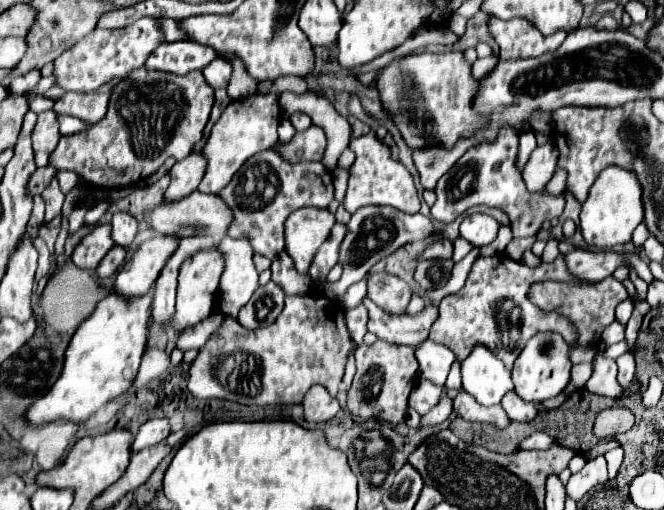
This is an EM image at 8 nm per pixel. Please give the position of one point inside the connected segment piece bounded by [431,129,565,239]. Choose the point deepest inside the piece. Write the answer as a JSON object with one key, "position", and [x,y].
{"position":[486,175]}

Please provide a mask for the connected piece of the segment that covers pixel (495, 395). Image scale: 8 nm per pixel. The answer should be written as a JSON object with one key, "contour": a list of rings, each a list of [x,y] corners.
{"contour":[[[485,347],[473,349],[473,353],[461,365],[463,391],[475,397],[481,405],[499,405],[505,393],[513,391],[511,373],[489,353]]]}

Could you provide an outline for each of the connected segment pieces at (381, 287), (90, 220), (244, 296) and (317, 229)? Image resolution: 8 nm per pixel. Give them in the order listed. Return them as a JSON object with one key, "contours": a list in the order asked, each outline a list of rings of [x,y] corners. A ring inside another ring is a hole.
{"contours":[[[[371,273],[367,279],[367,297],[389,313],[405,311],[411,299],[411,287],[395,275]]],[[[97,203],[93,205],[87,215],[85,215],[85,225],[95,225],[97,221],[101,221],[101,217],[105,217],[105,211],[107,211],[109,203]]],[[[225,237],[219,245],[225,255],[225,273],[219,285],[219,309],[227,317],[237,317],[239,309],[257,289],[257,271],[253,265],[253,247],[247,239]]],[[[303,207],[287,217],[285,251],[293,259],[297,271],[305,273],[305,269],[309,269],[313,253],[325,243],[333,225],[333,213],[317,207]]]]}

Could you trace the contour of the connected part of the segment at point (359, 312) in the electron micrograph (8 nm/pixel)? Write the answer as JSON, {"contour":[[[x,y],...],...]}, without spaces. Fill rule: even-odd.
{"contour":[[[359,305],[355,309],[349,309],[345,313],[345,321],[347,321],[347,329],[351,333],[351,339],[361,345],[363,343],[363,338],[367,333],[367,322],[368,322],[368,311]]]}

